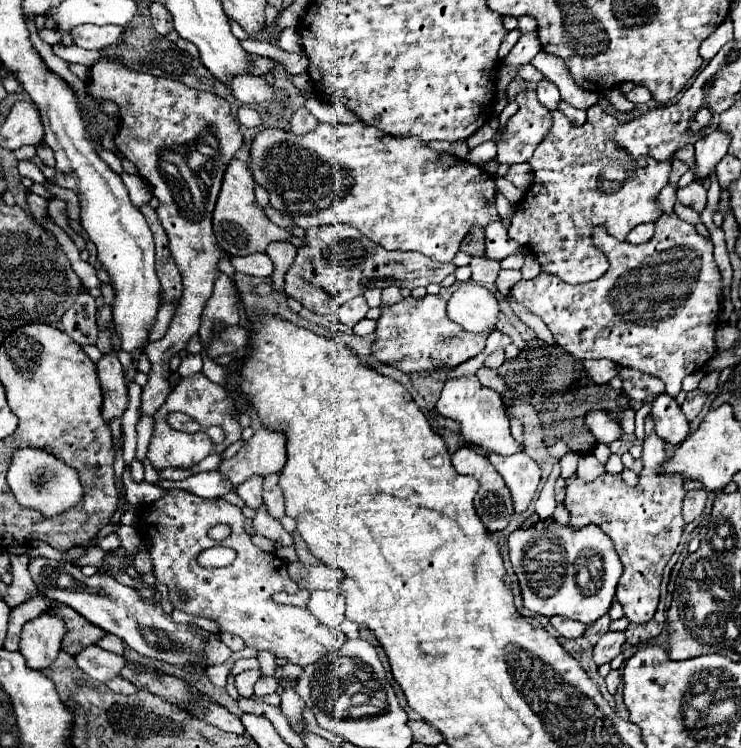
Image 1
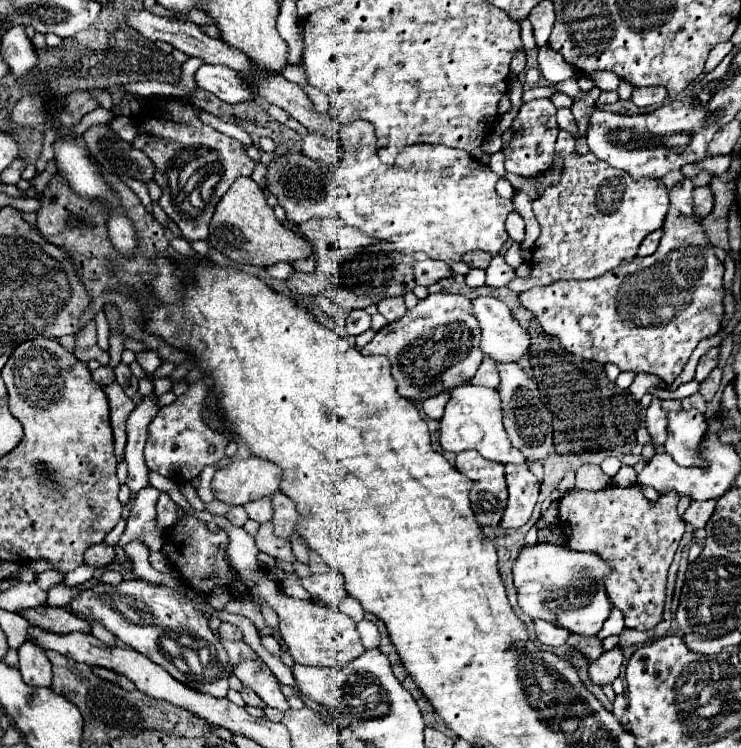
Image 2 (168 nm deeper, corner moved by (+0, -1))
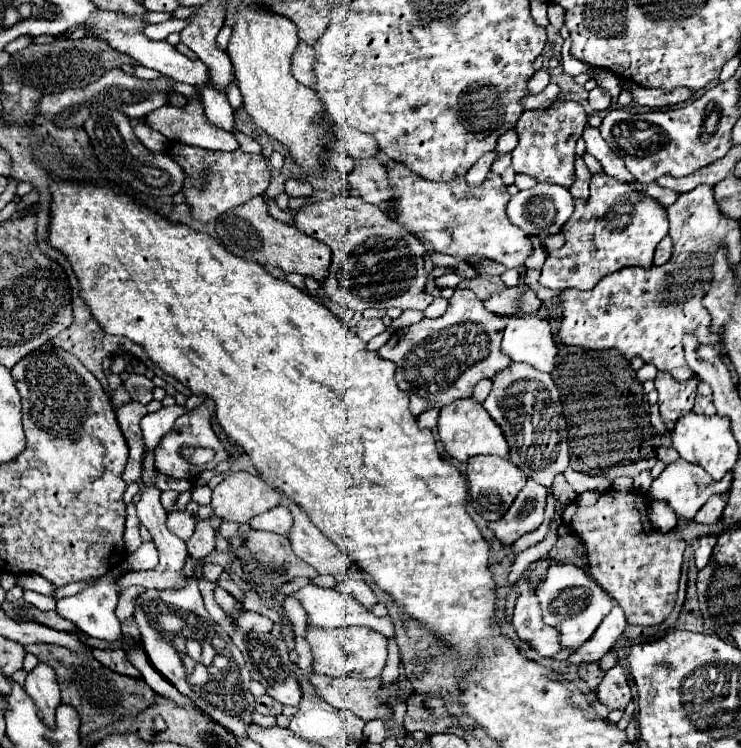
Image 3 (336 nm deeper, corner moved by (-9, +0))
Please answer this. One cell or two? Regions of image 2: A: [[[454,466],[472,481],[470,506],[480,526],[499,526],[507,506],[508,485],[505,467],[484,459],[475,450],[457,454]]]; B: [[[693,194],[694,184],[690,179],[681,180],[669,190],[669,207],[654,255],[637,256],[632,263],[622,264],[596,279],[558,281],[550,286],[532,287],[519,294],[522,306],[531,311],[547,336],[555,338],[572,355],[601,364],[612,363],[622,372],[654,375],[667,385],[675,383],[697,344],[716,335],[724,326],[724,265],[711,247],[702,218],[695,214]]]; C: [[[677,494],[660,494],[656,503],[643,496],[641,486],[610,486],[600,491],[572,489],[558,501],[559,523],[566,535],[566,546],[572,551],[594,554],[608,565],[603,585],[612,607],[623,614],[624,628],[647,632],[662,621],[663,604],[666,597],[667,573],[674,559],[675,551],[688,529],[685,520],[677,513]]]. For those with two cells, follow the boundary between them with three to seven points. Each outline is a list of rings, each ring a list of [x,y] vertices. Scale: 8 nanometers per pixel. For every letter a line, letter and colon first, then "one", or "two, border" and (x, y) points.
A: one
B: one
C: one

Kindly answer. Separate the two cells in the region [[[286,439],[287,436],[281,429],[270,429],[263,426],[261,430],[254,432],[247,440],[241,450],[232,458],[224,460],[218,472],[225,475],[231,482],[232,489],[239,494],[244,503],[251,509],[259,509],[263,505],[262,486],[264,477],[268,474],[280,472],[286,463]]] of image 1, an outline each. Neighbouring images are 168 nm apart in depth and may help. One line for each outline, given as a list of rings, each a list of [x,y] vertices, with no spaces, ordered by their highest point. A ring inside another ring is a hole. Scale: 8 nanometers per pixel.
[[[263,426],[253,433],[235,456],[222,462],[218,472],[229,479],[233,490],[253,475],[267,477],[280,472],[286,463],[286,439],[281,429]]]
[[[253,475],[247,478],[244,482],[240,482],[234,491],[244,500],[244,503],[251,509],[259,509],[263,505],[262,486],[264,477]]]

